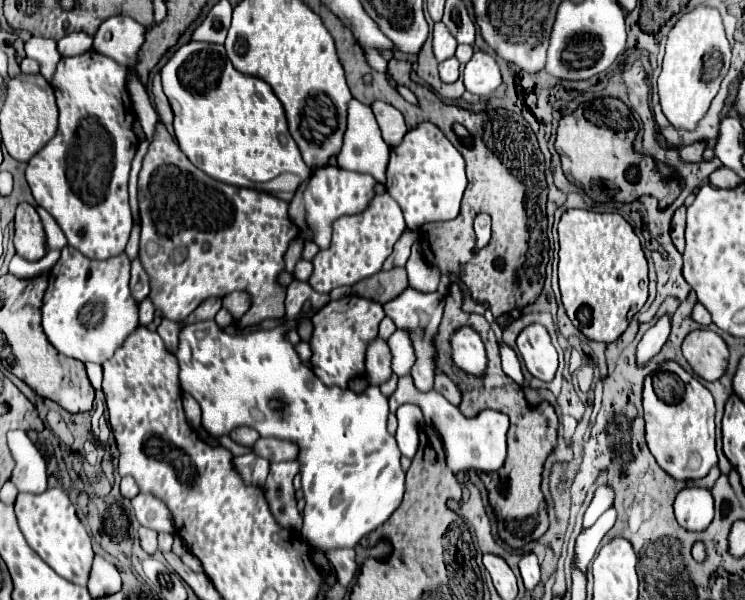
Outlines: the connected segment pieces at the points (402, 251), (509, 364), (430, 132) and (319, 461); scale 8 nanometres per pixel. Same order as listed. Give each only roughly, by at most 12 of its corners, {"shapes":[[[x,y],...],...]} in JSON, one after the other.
{"shapes":[[[410,229],[394,245],[392,255],[384,263],[384,271],[404,267],[410,257],[412,235]],[[488,308],[484,316],[496,335],[502,369],[518,385],[524,385],[520,359],[502,339],[502,329]],[[432,123],[392,149],[386,191],[406,225],[454,219],[464,157]],[[298,321],[180,333],[202,425],[300,447],[302,537],[354,547],[400,505],[388,399],[306,383]]]}

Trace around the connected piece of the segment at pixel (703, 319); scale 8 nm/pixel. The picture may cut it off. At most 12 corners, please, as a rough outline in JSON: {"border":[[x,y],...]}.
{"border":[[702,303],[694,305],[692,319],[710,325],[710,313]]}

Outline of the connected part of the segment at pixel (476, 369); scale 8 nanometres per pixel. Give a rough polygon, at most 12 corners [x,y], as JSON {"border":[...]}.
{"border":[[474,329],[454,333],[454,363],[478,377],[488,363]]}

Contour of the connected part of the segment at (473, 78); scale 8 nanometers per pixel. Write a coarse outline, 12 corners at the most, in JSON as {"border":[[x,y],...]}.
{"border":[[476,51],[464,85],[476,95],[496,93],[502,75],[494,57]]}

